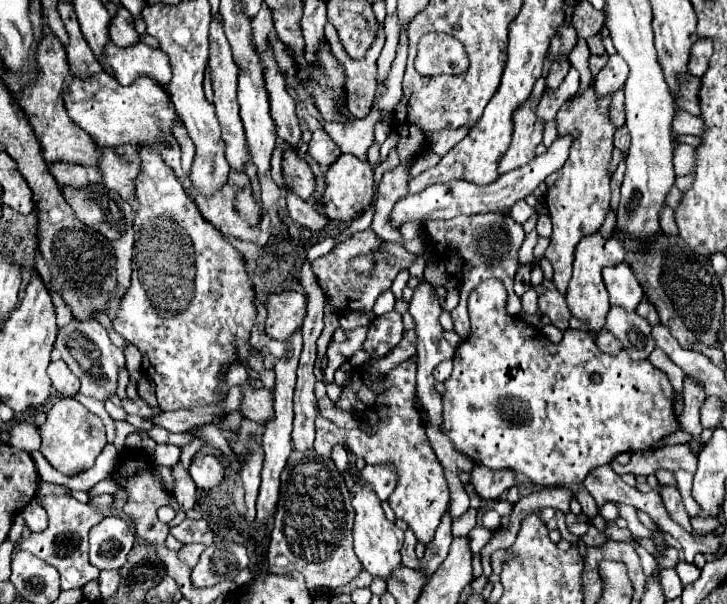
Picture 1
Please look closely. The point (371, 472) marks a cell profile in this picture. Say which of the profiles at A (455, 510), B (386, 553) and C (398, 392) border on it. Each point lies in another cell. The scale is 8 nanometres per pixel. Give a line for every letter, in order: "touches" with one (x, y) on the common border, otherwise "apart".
A: apart
B: touches (371, 486)
C: touches (396, 473)

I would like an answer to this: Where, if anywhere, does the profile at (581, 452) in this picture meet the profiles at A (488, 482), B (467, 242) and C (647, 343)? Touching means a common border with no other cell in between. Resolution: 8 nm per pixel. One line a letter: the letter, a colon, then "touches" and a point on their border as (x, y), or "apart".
A: touches (496, 469)
B: touches (505, 303)
C: touches (632, 358)

